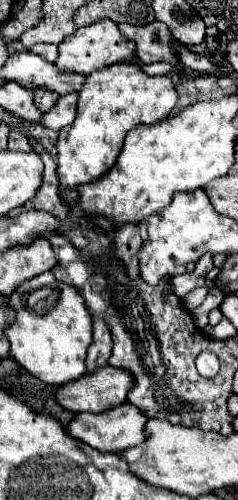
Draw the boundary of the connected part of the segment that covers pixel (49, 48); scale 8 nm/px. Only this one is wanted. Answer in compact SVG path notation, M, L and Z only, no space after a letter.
M39 43L39 45L33 45L29 51L35 53L35 55L41 55L43 59L47 59L47 61L51 61L51 63L57 59L57 47L55 47L55 45Z

